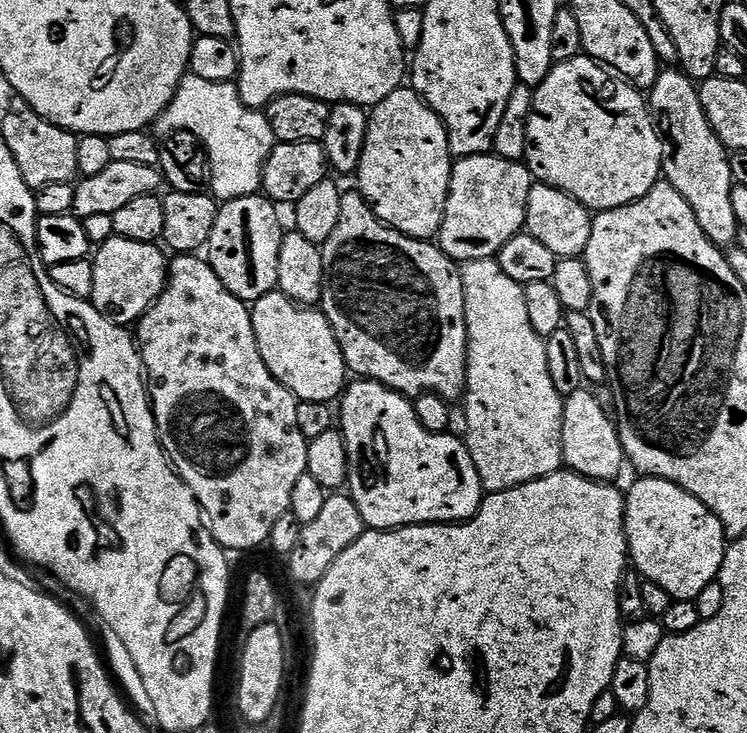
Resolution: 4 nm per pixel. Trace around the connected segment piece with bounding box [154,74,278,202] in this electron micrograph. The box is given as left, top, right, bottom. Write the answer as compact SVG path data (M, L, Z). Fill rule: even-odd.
M185 75L170 106L166 106L154 128L160 134L189 132L202 141L212 163L210 192L217 201L255 196L263 189L264 163L278 141L274 130L270 130L267 115L263 111L247 108L235 83L208 82L206 78Z

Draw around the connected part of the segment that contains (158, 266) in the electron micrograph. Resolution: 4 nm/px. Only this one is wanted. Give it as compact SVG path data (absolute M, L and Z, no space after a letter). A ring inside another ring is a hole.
M112 235L107 241L95 249L93 266L93 292L90 303L97 308L103 316L121 326L132 326L145 316L153 307L156 299L163 297L168 284L169 257L164 257L165 249L156 244L146 242L134 242L118 235Z

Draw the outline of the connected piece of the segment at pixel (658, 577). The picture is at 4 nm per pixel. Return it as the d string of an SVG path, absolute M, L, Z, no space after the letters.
M644 476L643 478L636 478L632 484L632 489L627 489L624 498L624 529L626 530L626 536L628 538L628 555L630 557L630 564L633 569L645 581L650 583L657 583L658 586L662 586L666 593L672 596L673 600L695 600L698 598L702 590L706 588L710 583L714 583L718 580L720 574L720 567L724 561L724 554L726 551L726 537L724 534L724 527L722 522L716 515L707 508L702 501L698 498L694 498L685 488L679 488L674 482L669 480L660 480L656 476Z

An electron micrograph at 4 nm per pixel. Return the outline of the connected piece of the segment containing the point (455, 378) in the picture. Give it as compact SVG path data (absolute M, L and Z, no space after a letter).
M345 191L341 195L340 201L342 202L342 211L338 213L338 226L334 226L334 234L330 234L330 238L322 246L324 293L320 299L320 304L324 317L328 319L334 334L338 338L347 371L356 378L376 380L379 384L385 384L386 387L394 389L395 392L403 392L409 398L423 396L426 392L434 392L446 401L459 401L468 386L468 323L464 309L464 287L460 277L460 268L445 252L441 252L435 243L415 240L406 234L402 234L397 228L383 224L359 191Z

